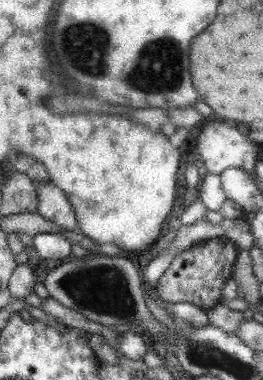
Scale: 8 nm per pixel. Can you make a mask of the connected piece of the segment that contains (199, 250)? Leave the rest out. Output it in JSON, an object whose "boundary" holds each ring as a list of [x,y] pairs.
{"boundary":[[[222,236],[211,238],[178,253],[172,257],[170,265],[158,279],[155,290],[165,303],[186,302],[206,311],[209,307],[215,306],[222,297],[220,291],[224,282],[231,279],[237,251],[237,247]]]}

